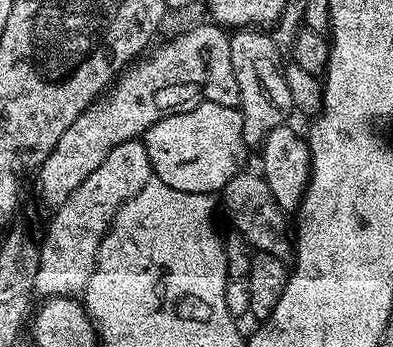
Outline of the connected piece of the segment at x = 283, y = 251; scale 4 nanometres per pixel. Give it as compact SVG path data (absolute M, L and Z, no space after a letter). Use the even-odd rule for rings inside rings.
M260 172L237 173L223 190L225 196L225 213L229 216L232 228L243 240L259 253L270 253L282 259L294 252L295 245L291 240L291 225L285 222L286 210L279 207L275 195L271 195L271 187L267 187L264 176Z

